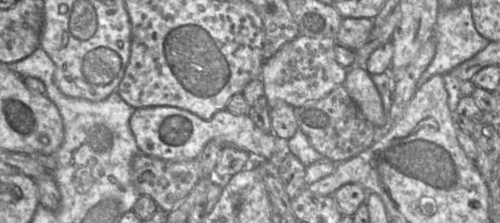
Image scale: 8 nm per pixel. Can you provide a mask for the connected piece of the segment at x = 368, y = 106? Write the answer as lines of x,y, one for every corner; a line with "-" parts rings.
347,68
343,86
363,116
376,128
386,122
381,96
370,74
362,68

